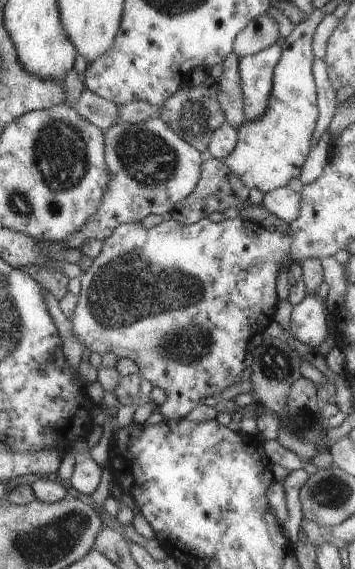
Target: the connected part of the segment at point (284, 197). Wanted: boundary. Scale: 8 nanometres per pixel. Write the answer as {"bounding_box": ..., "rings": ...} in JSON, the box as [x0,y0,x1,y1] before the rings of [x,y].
{"bounding_box":[261,186,300,224],"rings":[[[282,186],[265,193],[261,205],[278,219],[291,224],[300,215],[300,203],[299,193],[295,193],[287,186]]]}

